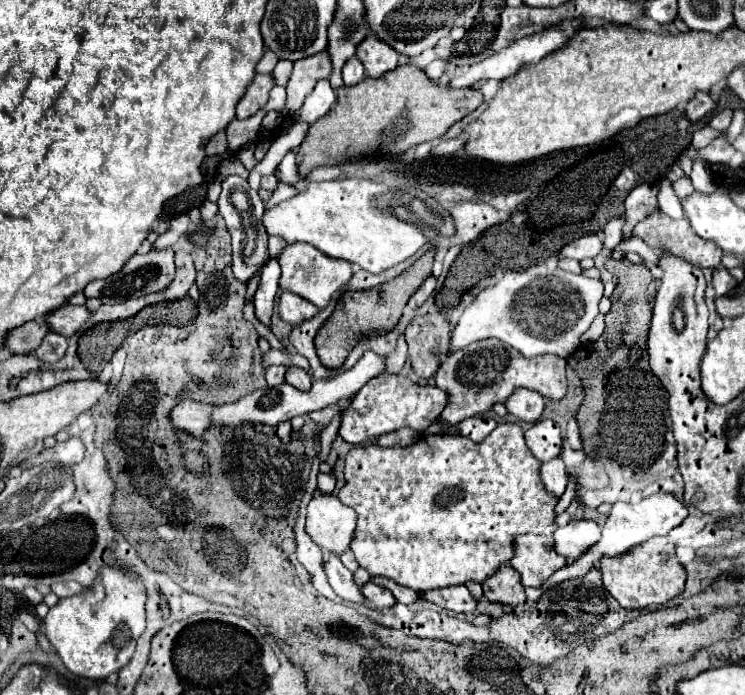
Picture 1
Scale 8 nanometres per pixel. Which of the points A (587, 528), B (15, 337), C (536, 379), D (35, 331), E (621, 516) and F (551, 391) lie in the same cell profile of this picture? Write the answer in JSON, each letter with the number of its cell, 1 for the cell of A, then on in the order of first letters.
{"A":1,"B":2,"C":3,"D":2,"E":4,"F":3}

